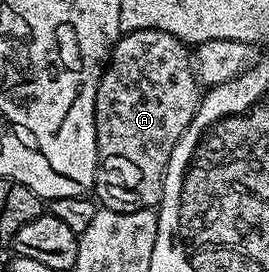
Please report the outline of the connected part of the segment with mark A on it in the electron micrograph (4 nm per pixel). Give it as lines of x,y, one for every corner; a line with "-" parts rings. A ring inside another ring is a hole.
143,29
133,33
124,33
121,36
112,49
112,55
106,62
106,68
101,72
98,91
96,92
96,160
98,164
96,166
94,193
103,208
113,209
114,211
138,211
139,209
156,209
159,206
164,190
166,167
170,163
170,155
174,151
178,139
182,139
186,127
190,127
190,119
194,119
194,115
198,111
201,96
202,86
196,80
194,57
185,42
179,41
177,37
166,31
158,31
157,29

